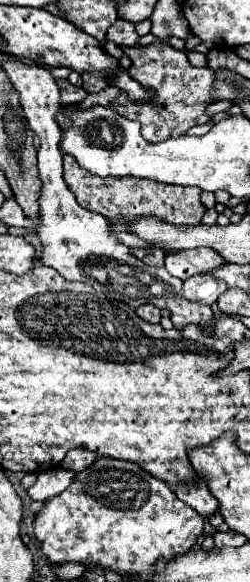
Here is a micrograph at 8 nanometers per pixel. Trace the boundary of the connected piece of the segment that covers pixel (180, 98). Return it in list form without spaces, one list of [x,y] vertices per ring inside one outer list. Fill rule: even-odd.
[[[154,41],[152,45],[134,45],[134,47],[120,47],[124,55],[130,57],[132,65],[128,67],[128,73],[134,75],[134,81],[138,81],[142,87],[150,89],[154,95],[150,99],[130,99],[124,91],[118,91],[118,87],[106,87],[100,93],[88,93],[80,103],[68,105],[70,111],[88,109],[88,107],[112,107],[118,115],[126,119],[134,119],[142,125],[142,137],[150,143],[168,139],[168,137],[182,137],[186,131],[194,125],[204,125],[212,117],[206,113],[208,105],[218,101],[210,99],[210,87],[214,83],[214,69],[208,67],[192,67],[188,63],[186,53],[174,49],[168,41]]]

